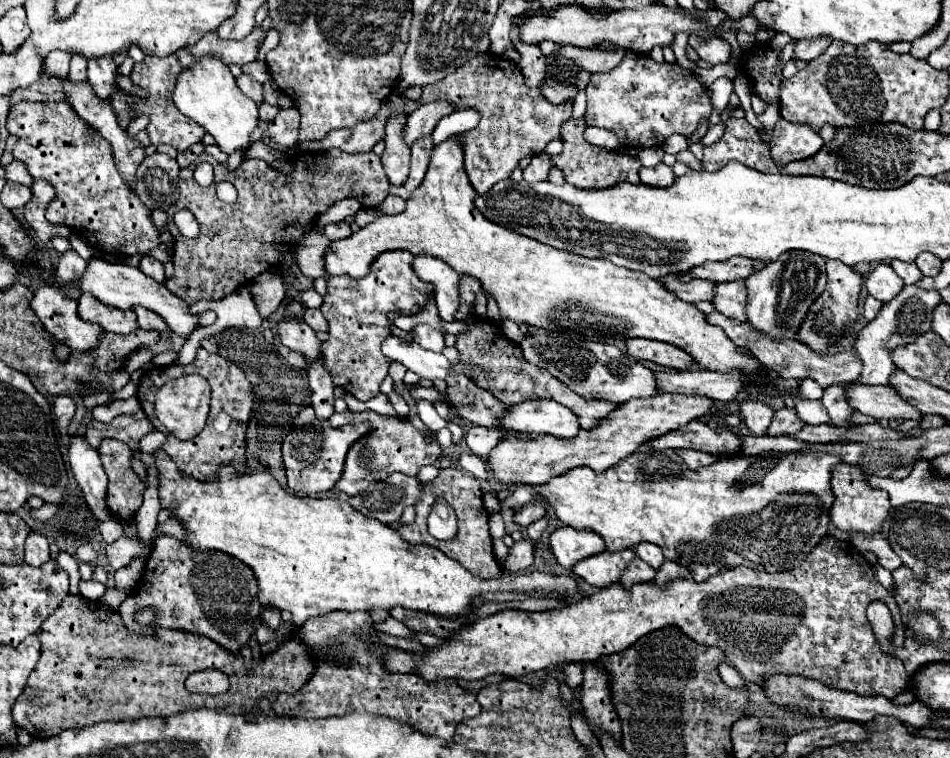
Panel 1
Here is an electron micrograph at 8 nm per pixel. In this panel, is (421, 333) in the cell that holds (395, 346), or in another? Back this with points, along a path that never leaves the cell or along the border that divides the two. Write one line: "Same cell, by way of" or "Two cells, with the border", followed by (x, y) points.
Two cells, with the border (414, 340), (415, 343), (418, 346), (421, 346), (423, 349), (434, 352), (441, 352)

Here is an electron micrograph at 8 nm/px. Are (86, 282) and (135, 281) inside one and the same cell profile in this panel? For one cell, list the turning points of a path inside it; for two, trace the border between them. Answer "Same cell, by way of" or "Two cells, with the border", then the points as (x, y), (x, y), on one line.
Same cell, by way of (134, 282)

